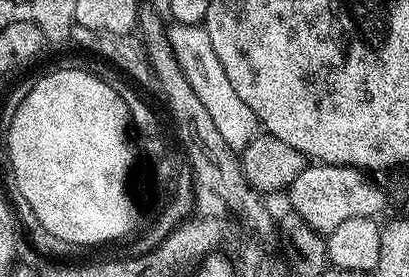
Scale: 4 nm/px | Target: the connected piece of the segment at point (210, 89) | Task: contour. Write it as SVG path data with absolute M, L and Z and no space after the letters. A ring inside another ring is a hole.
M173 23L167 34L182 74L188 80L192 90L196 92L197 98L204 104L204 108L208 110L208 114L212 116L213 123L220 131L220 136L223 136L225 142L234 150L241 151L257 134L258 121L255 113L237 95L235 88L229 83L224 66L216 52L213 51L212 40L209 39L206 28L200 24Z

